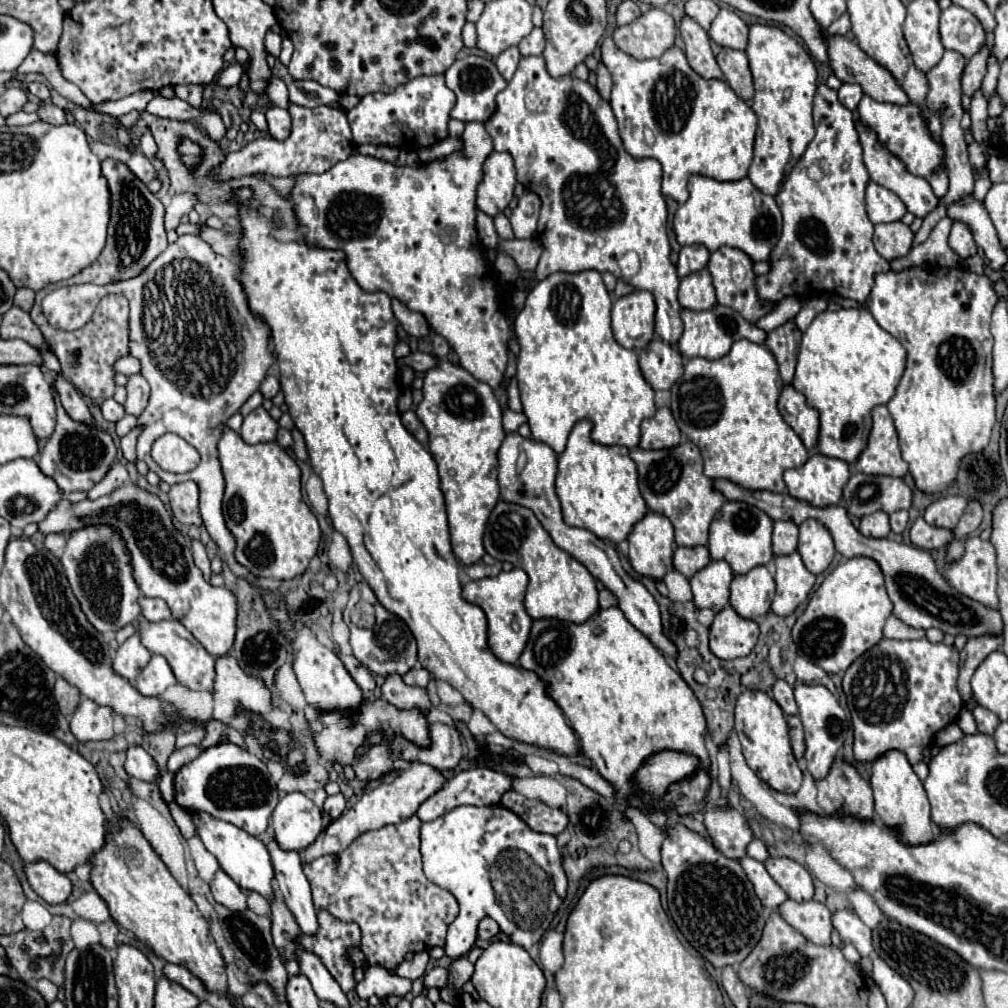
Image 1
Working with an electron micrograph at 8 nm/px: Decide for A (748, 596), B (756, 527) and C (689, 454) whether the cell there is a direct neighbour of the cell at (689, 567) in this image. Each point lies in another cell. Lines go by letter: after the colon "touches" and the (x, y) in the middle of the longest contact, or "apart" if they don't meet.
A: apart
B: touches (709, 553)
C: touches (691, 546)

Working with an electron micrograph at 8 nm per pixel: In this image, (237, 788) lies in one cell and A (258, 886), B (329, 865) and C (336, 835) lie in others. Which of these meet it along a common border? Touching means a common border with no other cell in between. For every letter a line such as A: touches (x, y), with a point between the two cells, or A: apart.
A: touches (228, 822)
B: apart
C: apart

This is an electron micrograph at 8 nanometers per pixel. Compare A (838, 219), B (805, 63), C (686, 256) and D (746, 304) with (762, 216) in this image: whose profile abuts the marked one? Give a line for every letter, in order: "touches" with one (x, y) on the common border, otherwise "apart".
A: touches (781, 227)
B: touches (758, 188)
C: touches (698, 244)
D: touches (735, 248)

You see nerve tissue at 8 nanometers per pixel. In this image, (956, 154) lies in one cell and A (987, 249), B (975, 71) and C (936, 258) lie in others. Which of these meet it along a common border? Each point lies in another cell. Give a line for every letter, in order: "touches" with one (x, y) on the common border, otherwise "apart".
A: touches (955, 202)
B: touches (961, 77)
C: touches (930, 231)

